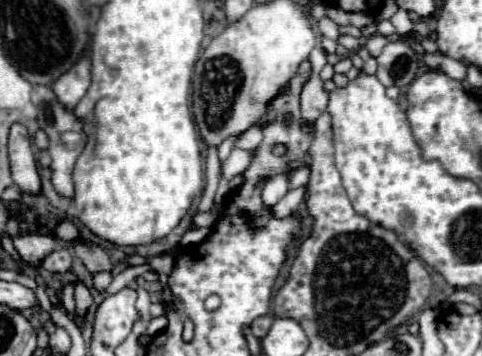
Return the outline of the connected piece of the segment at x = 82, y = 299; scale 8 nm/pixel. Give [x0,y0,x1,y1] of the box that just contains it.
[75,282,93,328]

